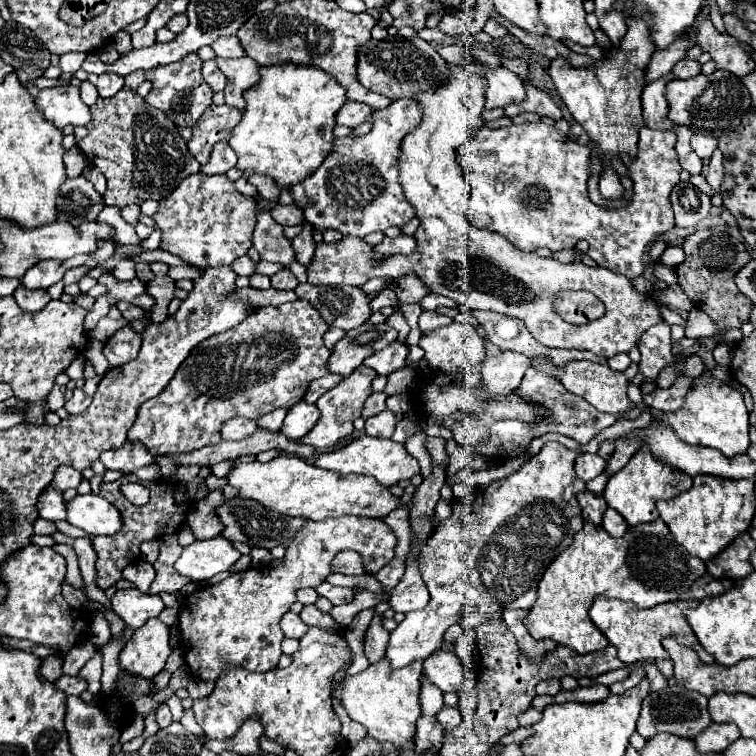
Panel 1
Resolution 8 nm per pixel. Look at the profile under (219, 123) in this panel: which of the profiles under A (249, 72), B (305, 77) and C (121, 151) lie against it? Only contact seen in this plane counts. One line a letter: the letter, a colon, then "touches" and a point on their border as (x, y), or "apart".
A: touches (233, 107)
B: touches (236, 124)
C: touches (191, 154)

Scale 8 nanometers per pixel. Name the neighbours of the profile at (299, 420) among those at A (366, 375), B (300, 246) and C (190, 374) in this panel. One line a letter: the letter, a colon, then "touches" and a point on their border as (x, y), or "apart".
A: touches (314, 424)
B: apart
C: touches (295, 403)

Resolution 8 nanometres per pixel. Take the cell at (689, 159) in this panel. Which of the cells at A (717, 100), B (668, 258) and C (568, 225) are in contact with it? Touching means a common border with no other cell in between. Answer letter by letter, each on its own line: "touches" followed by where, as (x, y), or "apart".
A: touches (687, 126)
B: apart
C: touches (675, 149)

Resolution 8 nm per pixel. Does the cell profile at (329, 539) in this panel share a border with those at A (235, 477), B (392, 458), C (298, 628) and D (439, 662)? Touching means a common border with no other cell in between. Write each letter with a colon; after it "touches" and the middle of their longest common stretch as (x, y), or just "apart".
A: touches (345, 515)
B: apart
C: touches (280, 624)
D: apart

